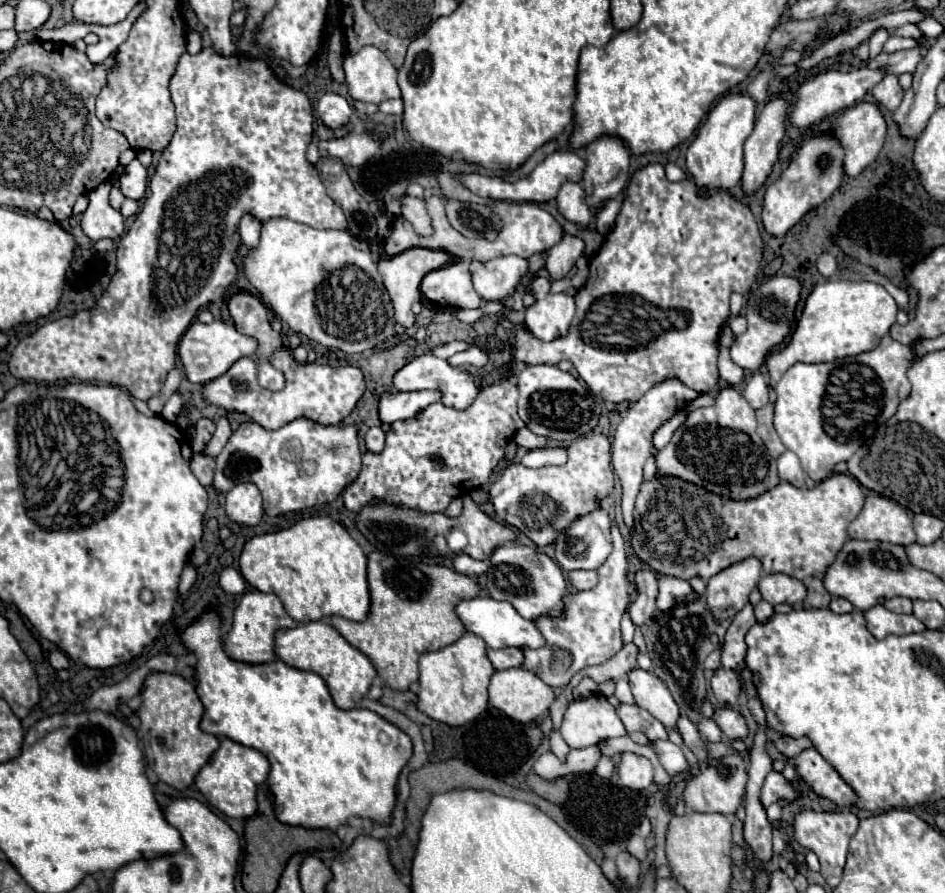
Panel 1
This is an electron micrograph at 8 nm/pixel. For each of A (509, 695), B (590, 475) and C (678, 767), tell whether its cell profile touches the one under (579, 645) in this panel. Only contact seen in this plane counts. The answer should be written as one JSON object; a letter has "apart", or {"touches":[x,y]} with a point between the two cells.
{"A":{"touches":[538,677]},"B":"apart","C":"apart"}

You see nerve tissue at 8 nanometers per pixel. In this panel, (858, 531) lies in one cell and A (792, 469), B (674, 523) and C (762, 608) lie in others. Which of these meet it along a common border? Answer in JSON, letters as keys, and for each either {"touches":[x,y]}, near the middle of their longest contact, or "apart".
{"A":"apart","B":{"touches":[855,518]},"C":"apart"}

